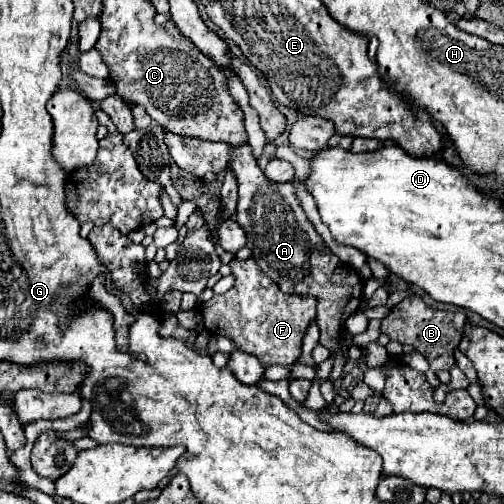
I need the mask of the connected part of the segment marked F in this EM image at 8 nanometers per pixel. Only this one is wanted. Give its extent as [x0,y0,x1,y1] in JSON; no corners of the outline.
[199,259,315,365]

